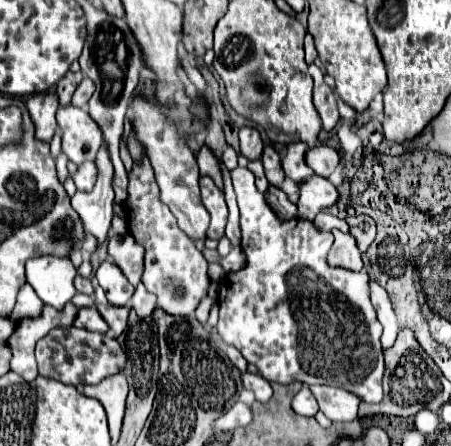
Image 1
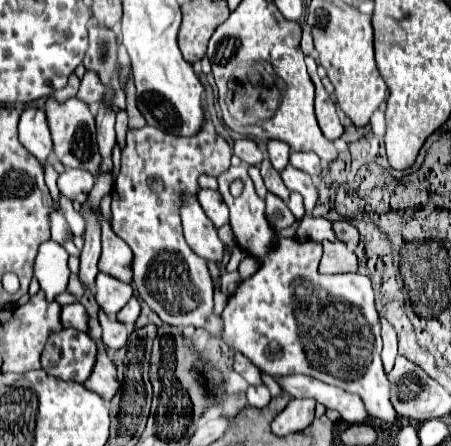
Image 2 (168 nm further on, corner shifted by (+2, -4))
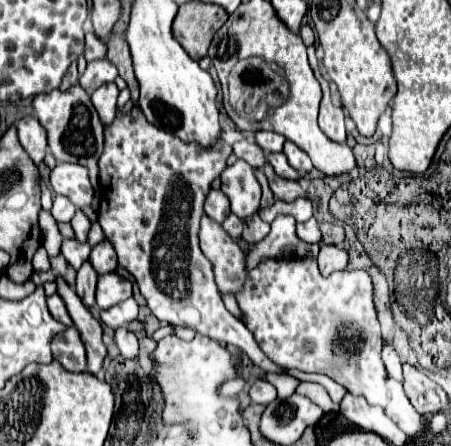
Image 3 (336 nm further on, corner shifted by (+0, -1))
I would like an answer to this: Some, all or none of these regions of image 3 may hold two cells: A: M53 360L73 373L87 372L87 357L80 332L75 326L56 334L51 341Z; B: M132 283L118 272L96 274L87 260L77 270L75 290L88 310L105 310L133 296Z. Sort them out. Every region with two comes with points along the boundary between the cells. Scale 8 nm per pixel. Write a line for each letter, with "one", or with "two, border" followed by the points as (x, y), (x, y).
A: one
B: two, border (99, 275), (94, 291), (94, 305), (96, 308)

